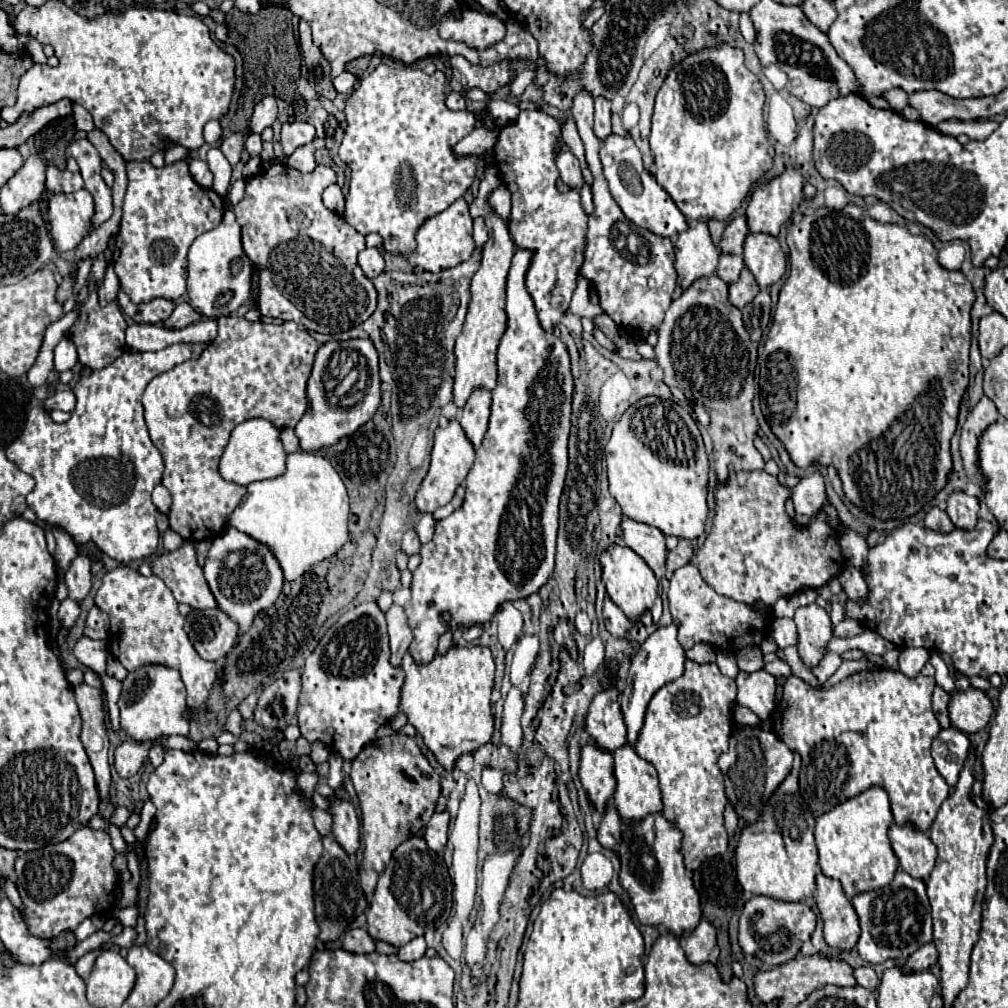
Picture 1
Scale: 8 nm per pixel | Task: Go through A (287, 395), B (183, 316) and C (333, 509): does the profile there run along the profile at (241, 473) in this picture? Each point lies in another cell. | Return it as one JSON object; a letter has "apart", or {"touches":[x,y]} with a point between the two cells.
{"A":{"touches":[228,442]},"B":"apart","C":{"touches":[273,477]}}

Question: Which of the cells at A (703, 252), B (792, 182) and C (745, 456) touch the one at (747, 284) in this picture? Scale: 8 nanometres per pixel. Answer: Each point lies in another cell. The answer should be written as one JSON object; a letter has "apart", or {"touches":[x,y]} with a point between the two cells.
{"A":"apart","B":"apart","C":{"touches":[730,301]}}

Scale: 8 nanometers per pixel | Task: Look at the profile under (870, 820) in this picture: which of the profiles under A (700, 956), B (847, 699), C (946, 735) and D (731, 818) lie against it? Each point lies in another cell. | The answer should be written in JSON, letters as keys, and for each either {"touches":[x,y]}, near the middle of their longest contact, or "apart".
{"A":"apart","B":{"touches":[859,793]},"C":"apart","D":"apart"}

